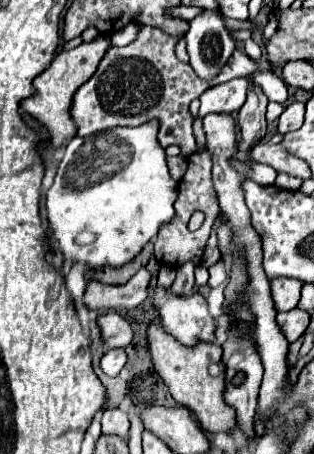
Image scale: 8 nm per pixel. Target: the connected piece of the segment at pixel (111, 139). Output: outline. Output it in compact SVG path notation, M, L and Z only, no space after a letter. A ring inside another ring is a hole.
M148 122L148 124L136 126L136 128L112 128L112 130L100 132L100 134L94 134L94 136L86 136L86 138L74 136L68 142L64 158L62 158L62 162L58 166L58 172L56 172L56 178L54 178L54 184L46 192L46 212L48 212L48 230L50 230L48 246L50 246L52 254L60 254L64 260L72 260L74 264L80 262L80 264L84 264L86 268L92 268L92 270L98 270L98 268L104 268L104 266L112 266L112 268L124 266L124 264L132 262L142 252L142 248L158 234L162 224L168 224L174 218L174 202L178 198L178 182L172 180L172 176L168 174L166 154L164 154L164 148L158 144L156 134L158 134L158 122Z

